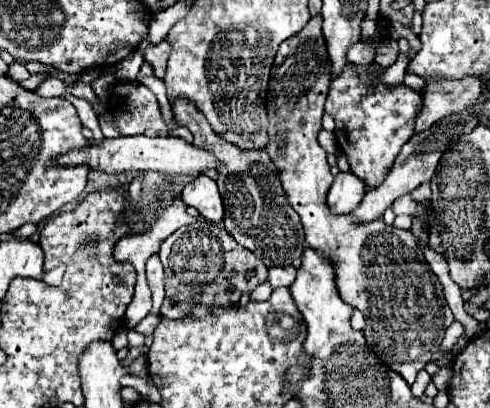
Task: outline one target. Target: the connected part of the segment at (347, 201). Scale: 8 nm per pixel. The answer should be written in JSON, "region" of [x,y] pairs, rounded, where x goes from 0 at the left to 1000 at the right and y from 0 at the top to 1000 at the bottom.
{"region":[[[694,422],[669,471],[669,505],[682,525],[706,525],[731,510],[739,480],[747,475],[747,451],[718,422]]]}

